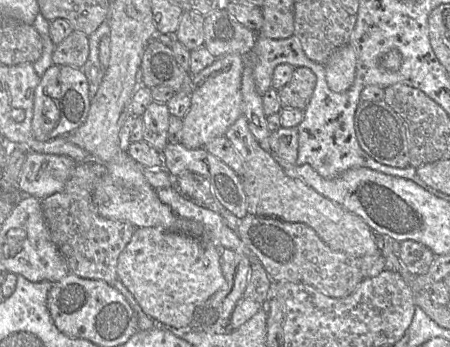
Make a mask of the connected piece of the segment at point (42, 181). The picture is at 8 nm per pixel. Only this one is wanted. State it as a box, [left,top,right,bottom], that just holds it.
[18,151,76,200]

